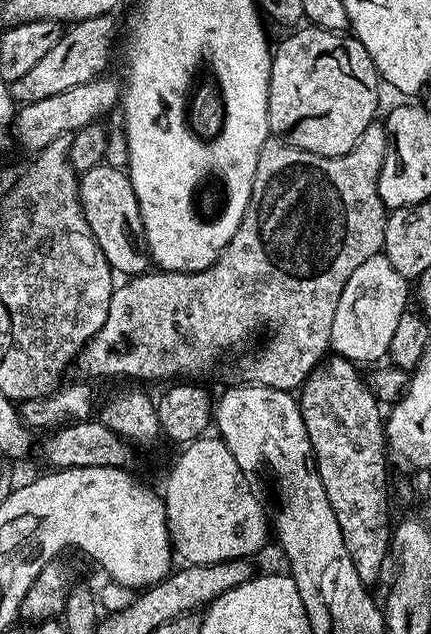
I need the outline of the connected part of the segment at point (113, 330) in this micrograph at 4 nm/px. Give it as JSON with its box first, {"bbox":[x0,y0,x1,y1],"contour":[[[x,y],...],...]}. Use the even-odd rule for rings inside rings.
{"bbox":[74,121,390,392],"contour":[[[374,121],[366,125],[362,137],[346,154],[338,157],[322,157],[314,153],[306,153],[302,149],[292,147],[279,137],[270,137],[262,145],[258,153],[258,165],[252,168],[252,188],[250,189],[250,201],[244,208],[244,216],[228,244],[220,250],[220,256],[212,262],[210,267],[201,271],[162,271],[149,270],[143,275],[131,276],[127,281],[121,282],[115,288],[110,297],[110,309],[106,321],[102,327],[94,333],[87,345],[80,351],[74,360],[74,367],[81,371],[81,376],[89,380],[116,379],[119,375],[125,375],[128,381],[140,381],[136,379],[170,379],[176,381],[181,377],[196,377],[203,371],[208,371],[215,365],[216,359],[220,359],[231,347],[244,343],[255,331],[265,331],[268,336],[264,344],[245,361],[240,367],[240,379],[246,383],[257,383],[270,389],[282,389],[295,392],[303,387],[308,380],[308,374],[315,367],[319,367],[322,360],[329,354],[332,342],[332,330],[334,329],[334,313],[338,313],[338,297],[342,297],[342,289],[346,289],[346,281],[350,281],[350,273],[362,265],[370,257],[381,254],[384,249],[386,237],[386,221],[390,211],[384,206],[382,197],[378,197],[378,173],[382,169],[385,159],[388,158],[390,144],[388,142],[388,128],[383,122]]]}

